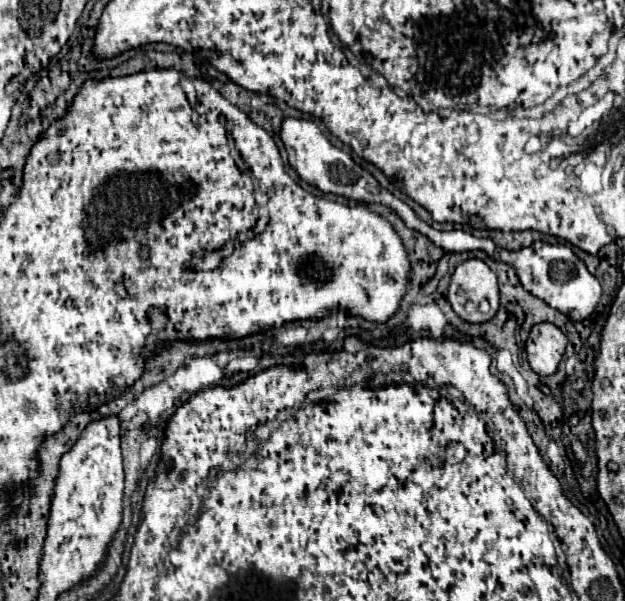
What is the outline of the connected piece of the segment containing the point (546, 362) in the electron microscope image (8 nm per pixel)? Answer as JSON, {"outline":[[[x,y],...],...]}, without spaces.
{"outline":[[[550,322],[536,324],[526,340],[526,354],[532,370],[540,376],[554,374],[558,370],[566,344],[568,338],[558,326]]]}

